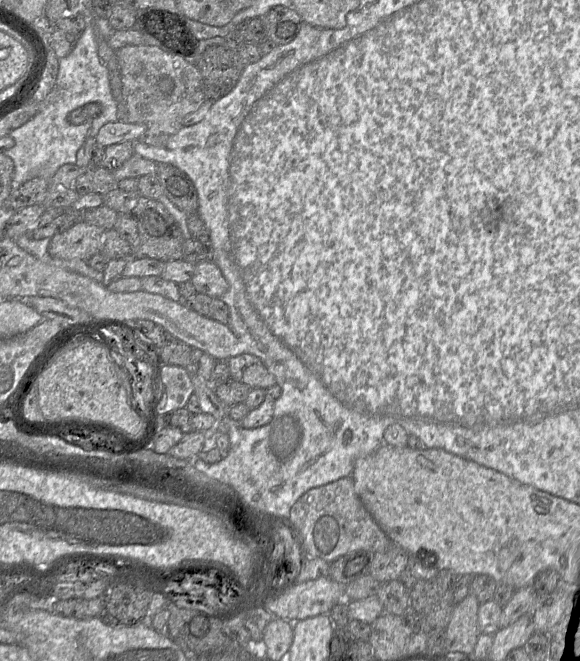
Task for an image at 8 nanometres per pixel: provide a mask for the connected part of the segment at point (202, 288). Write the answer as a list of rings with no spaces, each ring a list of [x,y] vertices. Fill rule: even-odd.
[[[201,261],[195,264],[191,282],[198,294],[214,298],[221,298],[228,290],[228,282],[214,261]]]

